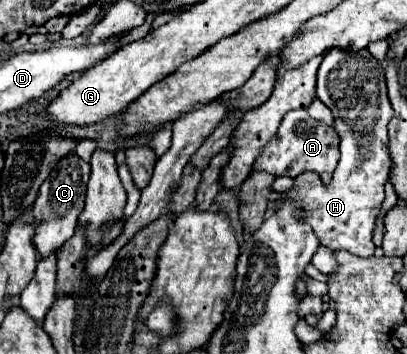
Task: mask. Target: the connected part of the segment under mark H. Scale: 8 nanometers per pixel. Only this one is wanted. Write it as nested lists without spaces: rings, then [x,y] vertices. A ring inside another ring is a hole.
[[[367,49],[363,51],[329,51],[317,71],[317,97],[331,109],[335,123],[333,129],[341,137],[341,159],[333,171],[331,183],[323,185],[319,175],[315,172],[307,171],[299,177],[295,177],[295,183],[289,191],[281,195],[279,201],[275,201],[275,209],[291,199],[295,207],[299,207],[299,219],[303,223],[309,223],[313,233],[317,235],[319,243],[333,249],[333,251],[349,251],[357,257],[371,257],[375,251],[375,245],[371,241],[373,229],[375,229],[375,219],[379,215],[381,203],[385,199],[385,183],[389,179],[389,169],[391,169],[391,159],[389,159],[389,149],[387,149],[387,123],[391,121],[391,103],[387,97],[387,85],[385,85],[385,69],[381,63],[369,55]],[[363,109],[379,109],[379,121],[377,125],[357,125],[363,119]]]

